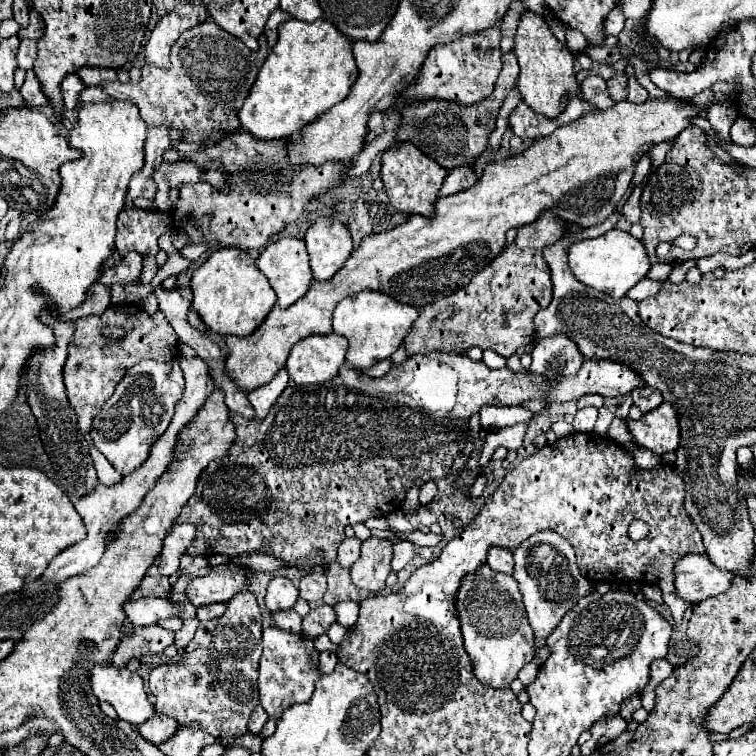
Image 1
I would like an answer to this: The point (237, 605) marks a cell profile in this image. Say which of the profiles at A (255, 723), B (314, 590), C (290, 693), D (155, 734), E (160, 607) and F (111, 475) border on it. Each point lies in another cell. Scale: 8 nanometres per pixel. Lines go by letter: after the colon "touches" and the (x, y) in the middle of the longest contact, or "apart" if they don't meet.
A: touches (249, 717)
B: apart
C: touches (258, 666)
D: touches (167, 715)
E: apart
F: apart

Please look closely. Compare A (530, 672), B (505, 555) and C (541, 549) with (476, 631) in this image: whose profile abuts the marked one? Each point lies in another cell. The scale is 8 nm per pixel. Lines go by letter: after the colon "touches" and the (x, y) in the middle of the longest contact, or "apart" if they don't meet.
A: touches (521, 668)
B: touches (497, 571)
C: touches (523, 605)

